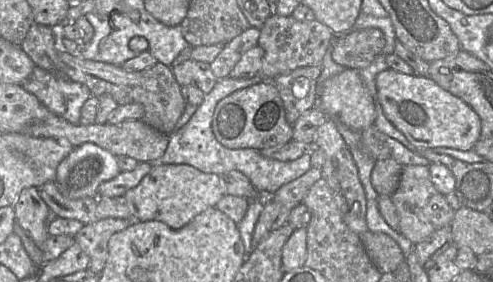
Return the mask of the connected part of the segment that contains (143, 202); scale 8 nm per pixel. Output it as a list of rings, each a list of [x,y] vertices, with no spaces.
[[[156,164],[123,198],[135,221],[162,221],[179,229],[206,209],[215,207],[224,195],[219,175],[204,173],[187,164]]]

